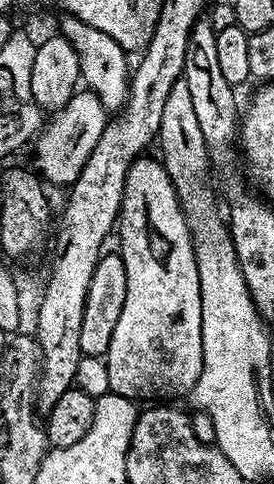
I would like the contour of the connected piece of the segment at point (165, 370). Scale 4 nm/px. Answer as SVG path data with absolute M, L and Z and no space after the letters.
M147 157L136 158L129 168L123 189L123 206L117 223L117 250L125 264L125 304L104 358L110 393L151 402L175 400L175 397L188 395L194 389L204 366L204 345L201 341L201 280L195 259L195 243L169 172L162 161L155 159L154 162Z

